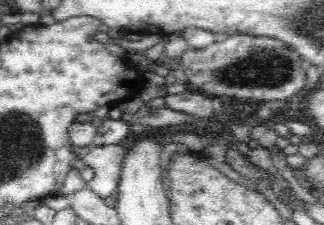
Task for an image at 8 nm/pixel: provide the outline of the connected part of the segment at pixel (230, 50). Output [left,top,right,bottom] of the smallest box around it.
[177,34,305,100]

